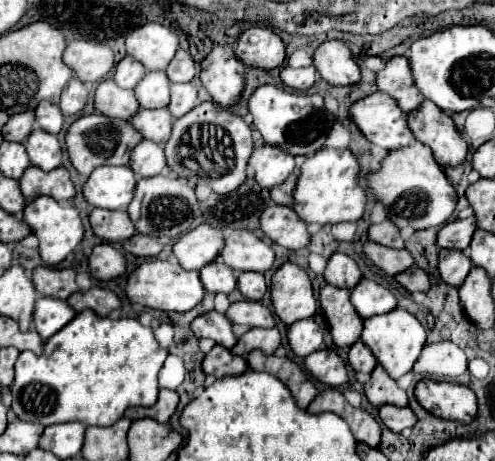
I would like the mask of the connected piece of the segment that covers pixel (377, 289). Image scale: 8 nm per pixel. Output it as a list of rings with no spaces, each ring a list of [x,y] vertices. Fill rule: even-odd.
[[[361,279],[357,283],[357,287],[351,291],[351,303],[363,319],[389,313],[397,307],[395,295],[373,279]]]

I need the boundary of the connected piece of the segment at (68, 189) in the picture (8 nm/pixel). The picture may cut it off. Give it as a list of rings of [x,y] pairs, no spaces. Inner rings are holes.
[[[31,165],[29,171],[25,171],[25,175],[19,179],[19,183],[21,183],[21,191],[27,203],[37,199],[39,195],[49,195],[61,203],[71,201],[75,197],[75,185],[65,167],[43,171]]]

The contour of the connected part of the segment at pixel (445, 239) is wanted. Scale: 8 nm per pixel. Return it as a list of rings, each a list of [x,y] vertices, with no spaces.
[[[475,217],[451,221],[437,233],[437,245],[447,247],[447,249],[465,251],[471,243],[475,231],[477,231],[477,219]]]

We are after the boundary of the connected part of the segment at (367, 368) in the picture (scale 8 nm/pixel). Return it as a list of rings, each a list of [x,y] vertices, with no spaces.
[[[357,341],[351,345],[351,351],[349,351],[349,363],[355,371],[363,371],[363,373],[371,373],[377,365],[377,359],[373,357],[371,349],[363,343],[363,341]]]

